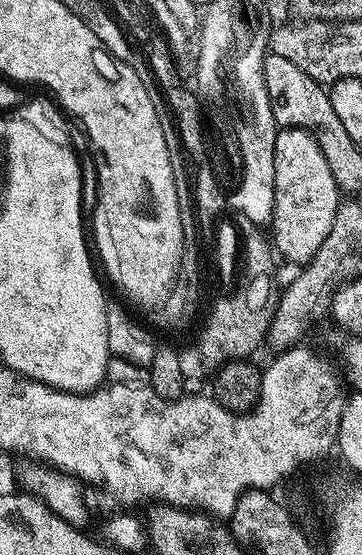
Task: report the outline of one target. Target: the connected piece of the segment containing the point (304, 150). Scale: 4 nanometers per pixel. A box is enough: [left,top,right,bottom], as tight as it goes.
[269,129,341,264]

